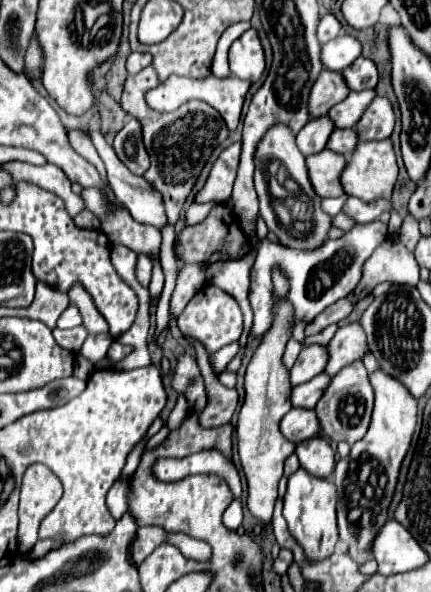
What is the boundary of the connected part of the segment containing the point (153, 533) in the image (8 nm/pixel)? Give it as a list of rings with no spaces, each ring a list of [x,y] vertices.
[[[140,527],[140,531],[136,531],[134,539],[132,539],[132,547],[130,547],[130,559],[134,565],[140,565],[162,541],[166,539],[164,529],[160,527]]]

